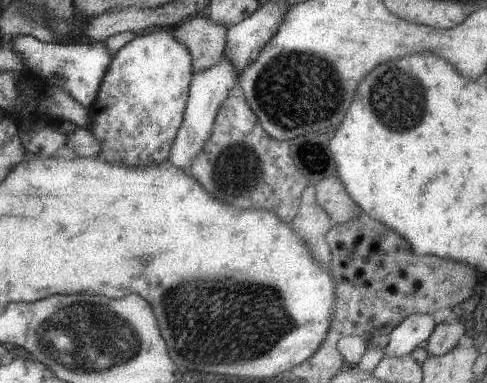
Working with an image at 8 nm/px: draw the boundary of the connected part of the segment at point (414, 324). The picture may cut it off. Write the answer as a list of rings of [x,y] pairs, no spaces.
[[[427,313],[407,315],[388,334],[389,340],[383,348],[383,357],[397,358],[410,352],[431,334],[436,322]]]

